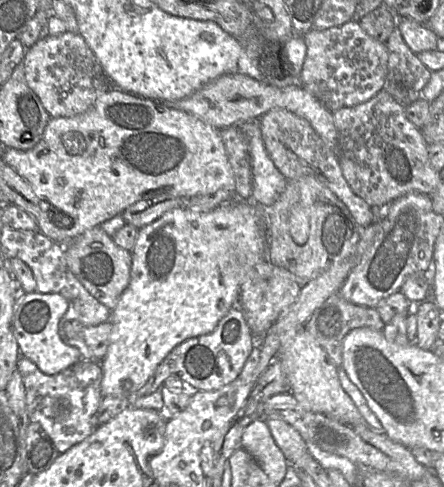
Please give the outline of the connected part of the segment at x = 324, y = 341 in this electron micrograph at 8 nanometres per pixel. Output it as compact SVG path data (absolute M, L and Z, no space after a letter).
M336 292L313 312L305 323L304 330L309 332L324 348L336 367L342 367L343 340L351 330L368 327L376 331L383 331L384 326L385 323L375 308L350 303L339 292Z

